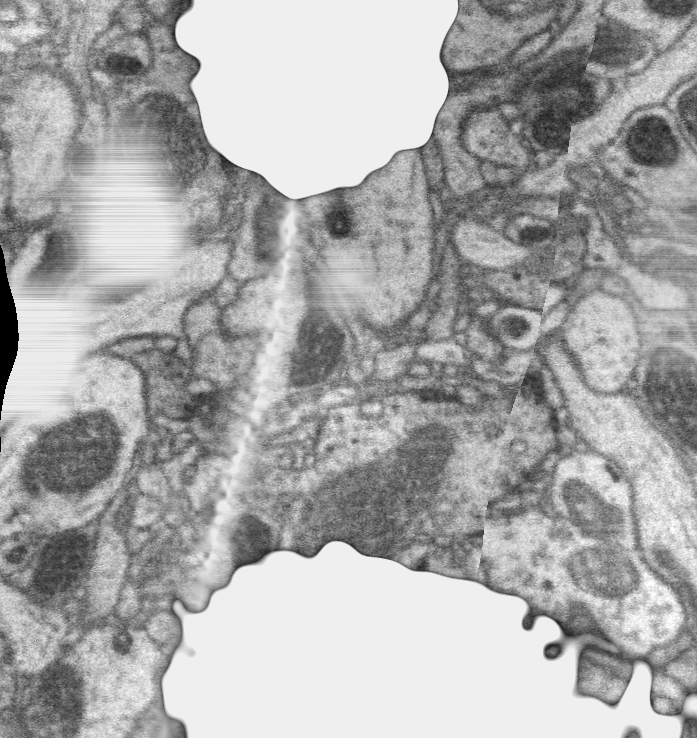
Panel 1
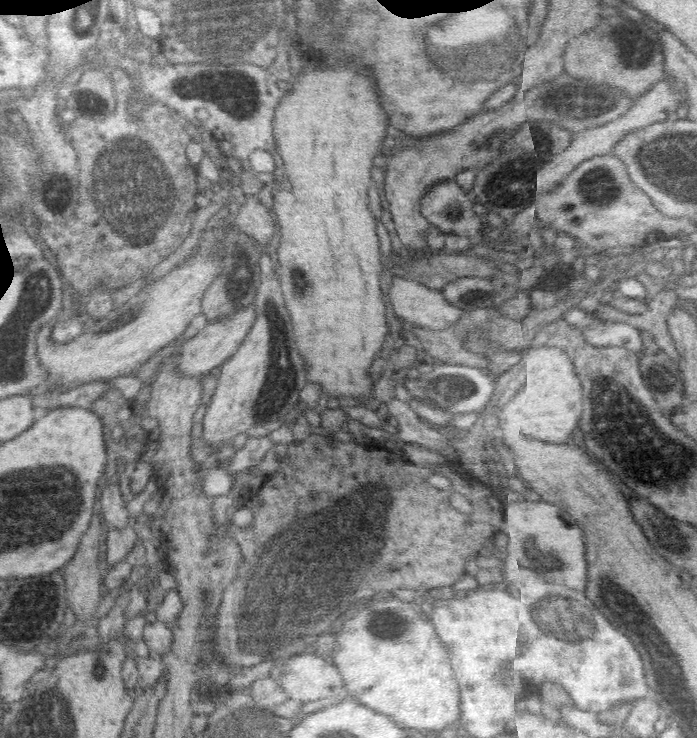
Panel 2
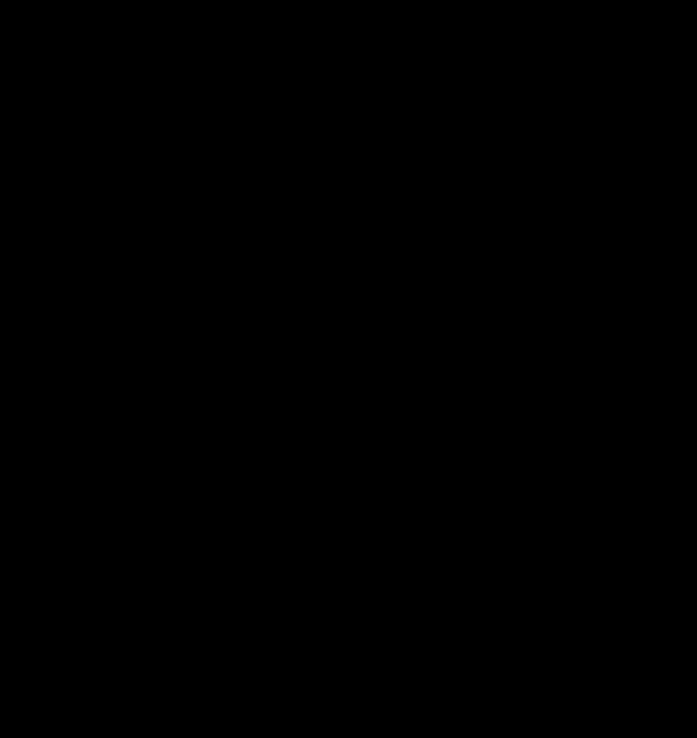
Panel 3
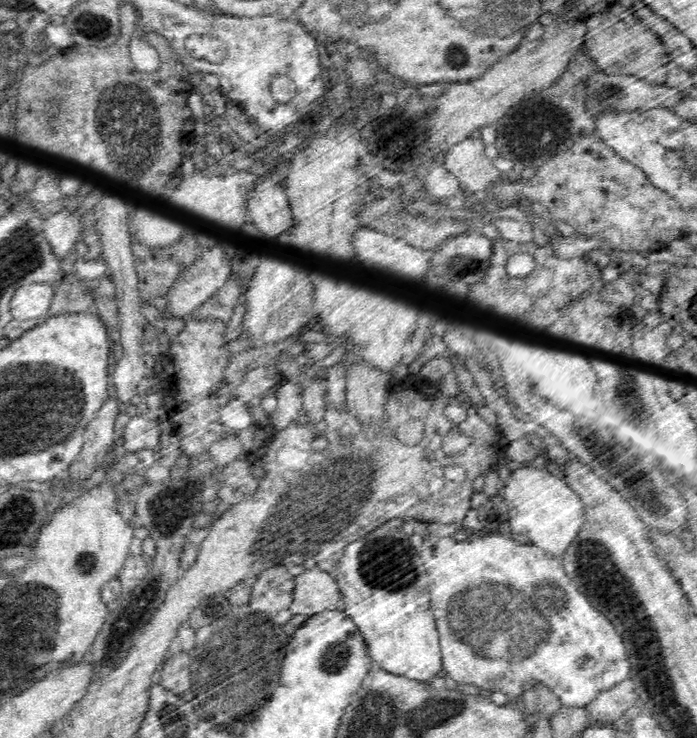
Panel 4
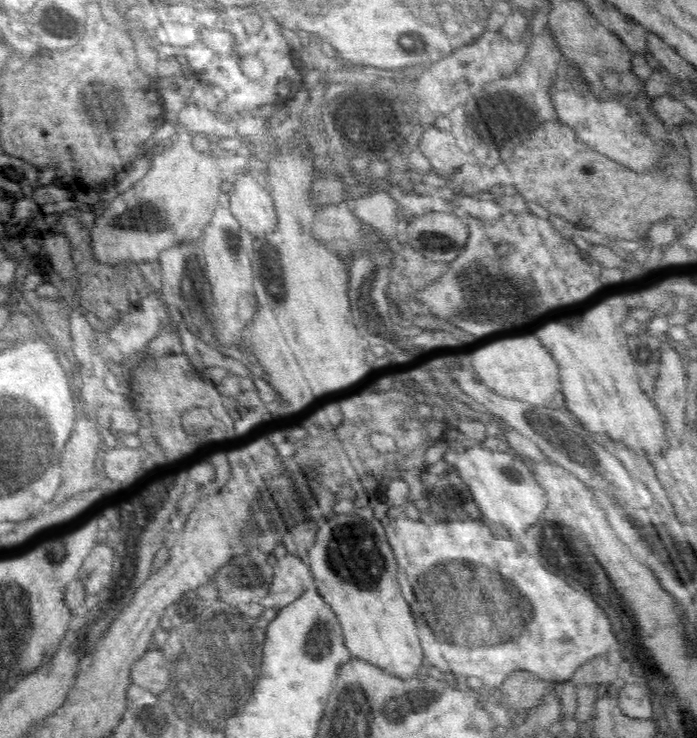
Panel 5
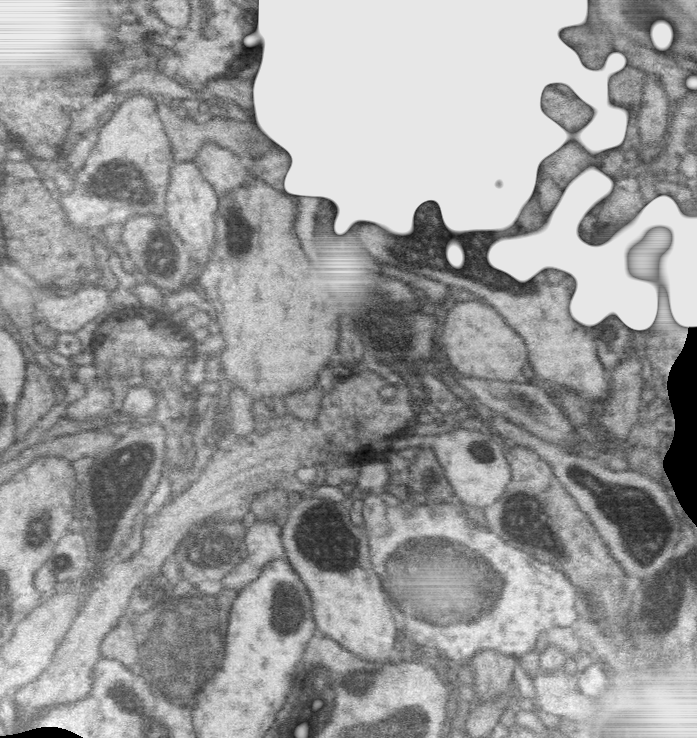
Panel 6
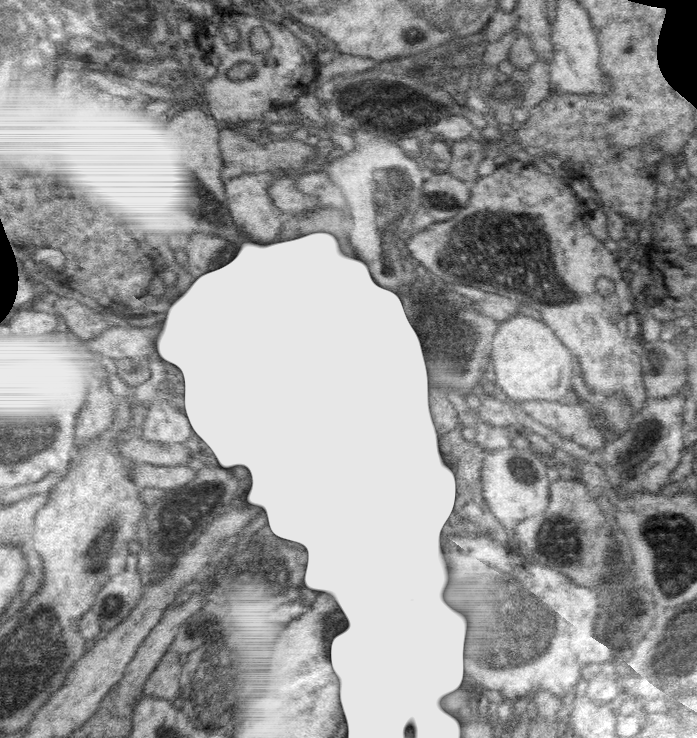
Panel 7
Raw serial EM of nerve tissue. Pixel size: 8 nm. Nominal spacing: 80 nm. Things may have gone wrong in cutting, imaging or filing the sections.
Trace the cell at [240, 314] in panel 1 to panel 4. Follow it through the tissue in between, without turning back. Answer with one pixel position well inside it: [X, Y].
[194, 287]

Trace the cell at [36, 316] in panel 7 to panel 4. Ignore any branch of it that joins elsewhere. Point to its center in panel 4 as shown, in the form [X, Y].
[30, 302]

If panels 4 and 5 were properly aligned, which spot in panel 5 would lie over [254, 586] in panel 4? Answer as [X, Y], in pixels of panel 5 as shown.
[229, 582]

